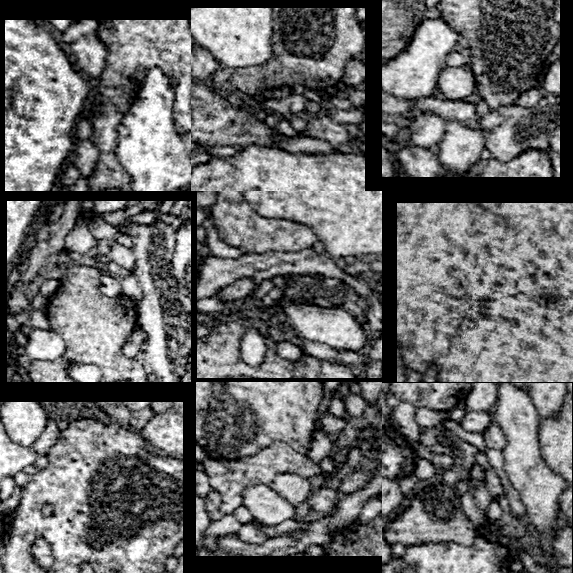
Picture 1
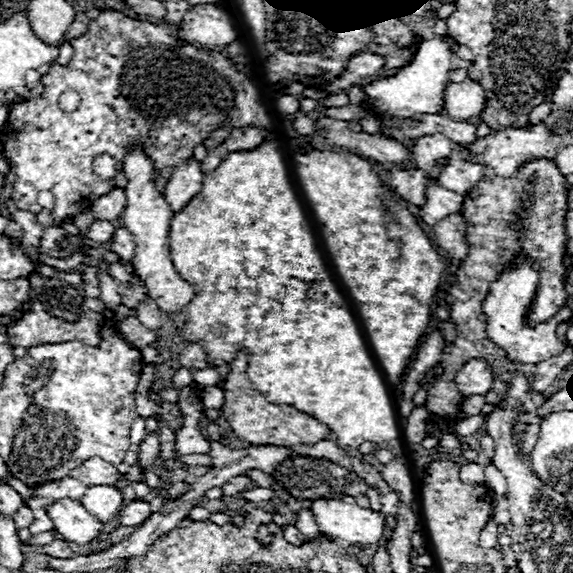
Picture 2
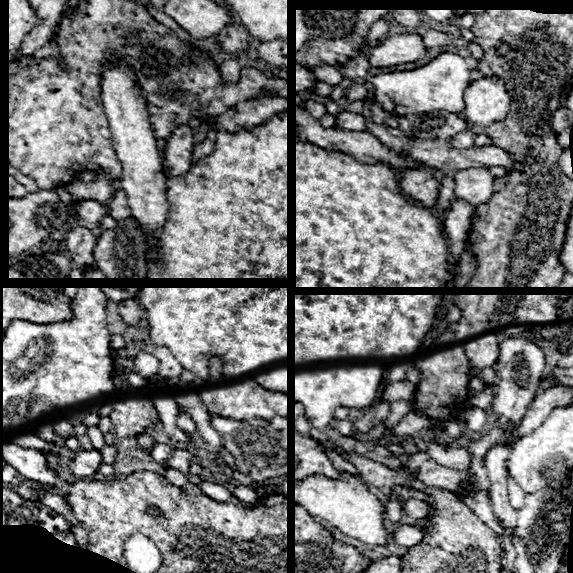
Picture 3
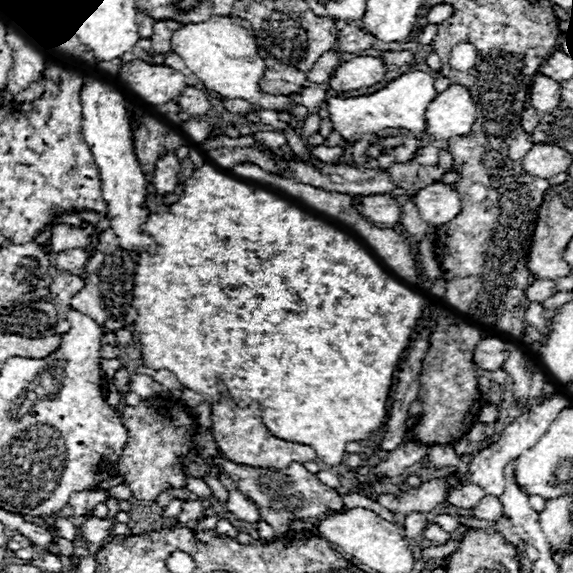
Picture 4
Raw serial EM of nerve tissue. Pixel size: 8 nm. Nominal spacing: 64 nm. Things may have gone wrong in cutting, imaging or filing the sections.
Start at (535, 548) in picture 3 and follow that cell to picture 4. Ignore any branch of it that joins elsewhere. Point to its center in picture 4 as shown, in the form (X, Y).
(567, 516)

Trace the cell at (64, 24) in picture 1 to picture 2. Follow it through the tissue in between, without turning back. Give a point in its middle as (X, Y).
(410, 183)

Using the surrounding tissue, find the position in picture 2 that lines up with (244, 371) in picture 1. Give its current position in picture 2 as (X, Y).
(255, 561)

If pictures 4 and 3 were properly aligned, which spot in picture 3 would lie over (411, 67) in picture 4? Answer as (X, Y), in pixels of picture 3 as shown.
(454, 50)

